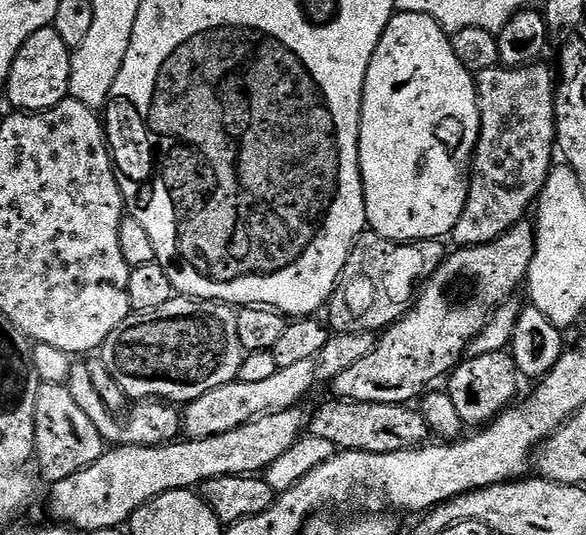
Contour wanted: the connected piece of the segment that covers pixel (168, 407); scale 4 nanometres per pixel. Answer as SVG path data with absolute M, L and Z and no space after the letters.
M73 364L66 384L70 391L70 396L74 399L74 403L78 403L78 407L90 418L90 423L94 423L94 427L98 427L98 431L103 435L105 442L111 443L113 446L131 444L166 445L181 436L181 410L175 404L165 403L159 399L133 404L130 409L132 425L123 425L119 421L121 418L117 414L110 412L106 407L102 395L98 395L98 391L94 391L94 382L90 379L90 371L87 364Z

